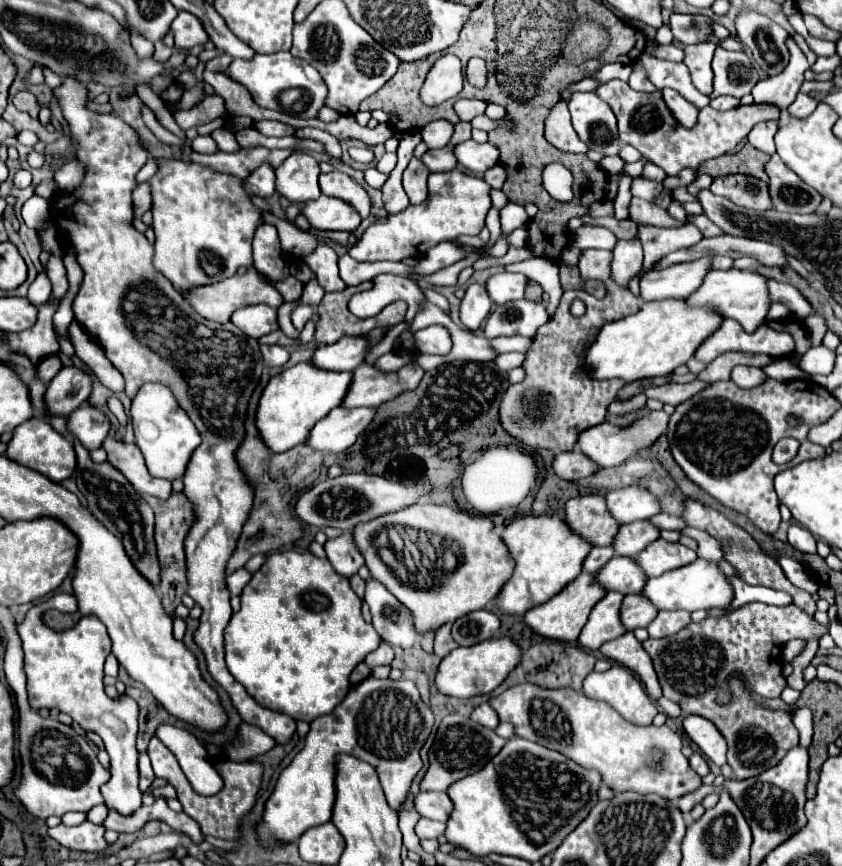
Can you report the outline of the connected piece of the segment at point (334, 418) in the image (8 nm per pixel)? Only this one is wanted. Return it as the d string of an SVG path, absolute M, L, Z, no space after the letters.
M334 408L310 432L308 444L324 452L344 452L372 422L376 408Z

